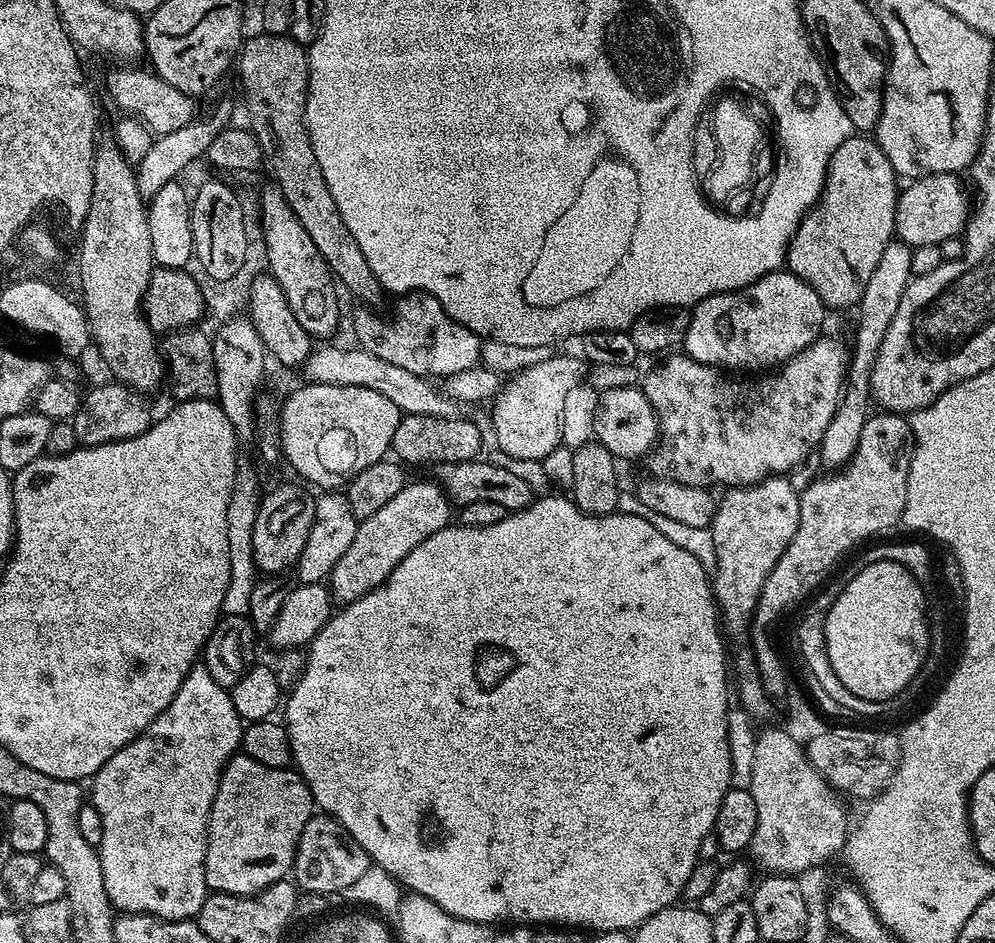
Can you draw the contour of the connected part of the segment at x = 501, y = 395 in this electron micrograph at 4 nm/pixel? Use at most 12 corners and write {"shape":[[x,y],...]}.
{"shape":[[579,359],[513,375],[491,405],[495,447],[541,461],[561,447]]}

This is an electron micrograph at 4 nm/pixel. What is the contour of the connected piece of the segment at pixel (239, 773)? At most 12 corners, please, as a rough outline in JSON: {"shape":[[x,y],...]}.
{"shape":[[243,754],[208,815],[206,882],[255,896],[285,879],[313,815],[291,767]]}

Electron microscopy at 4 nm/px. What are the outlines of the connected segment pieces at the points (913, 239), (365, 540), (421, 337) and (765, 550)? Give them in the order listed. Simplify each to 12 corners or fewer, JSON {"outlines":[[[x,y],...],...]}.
{"outlines":[[[934,172],[896,198],[895,235],[940,245],[968,227],[961,177]],[[405,483],[357,523],[330,591],[352,604],[449,527],[439,483]],[[429,292],[362,310],[355,343],[410,374],[481,363],[481,337]],[[783,475],[717,503],[710,583],[747,637],[770,570],[798,530]]]}

